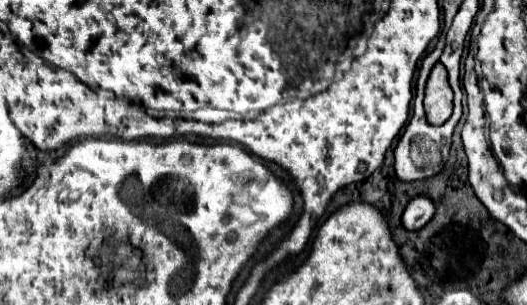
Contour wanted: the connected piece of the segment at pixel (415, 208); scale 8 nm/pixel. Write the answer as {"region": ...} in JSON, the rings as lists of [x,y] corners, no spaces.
{"region":[[[419,195],[409,201],[401,223],[407,231],[419,231],[421,227],[427,225],[427,221],[433,217],[433,213],[435,213],[435,203],[429,197]]]}

